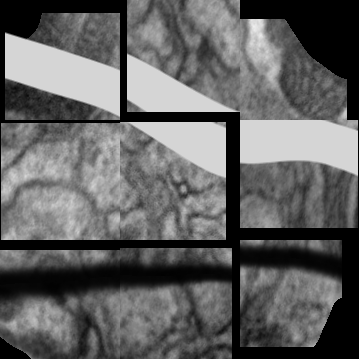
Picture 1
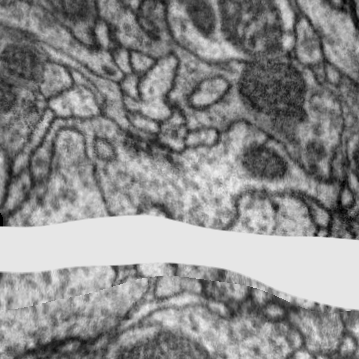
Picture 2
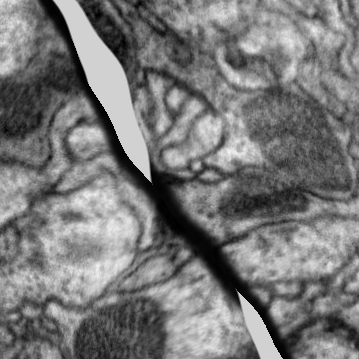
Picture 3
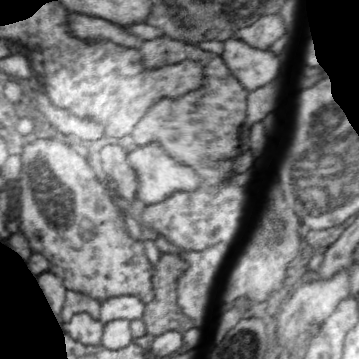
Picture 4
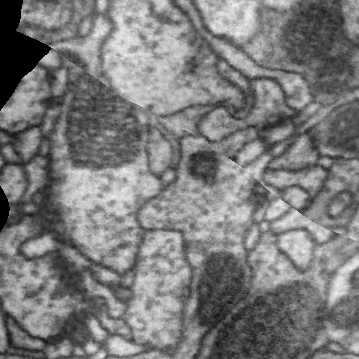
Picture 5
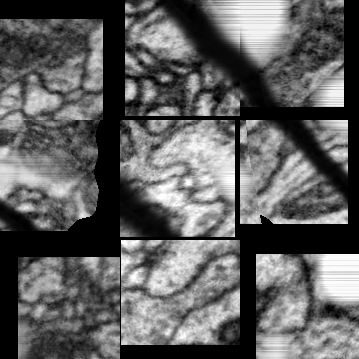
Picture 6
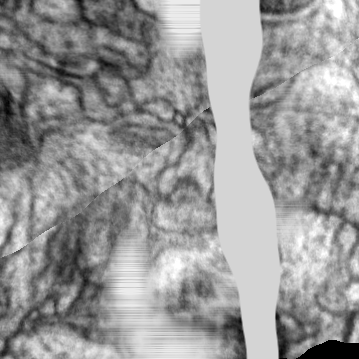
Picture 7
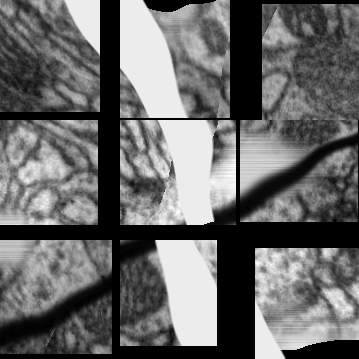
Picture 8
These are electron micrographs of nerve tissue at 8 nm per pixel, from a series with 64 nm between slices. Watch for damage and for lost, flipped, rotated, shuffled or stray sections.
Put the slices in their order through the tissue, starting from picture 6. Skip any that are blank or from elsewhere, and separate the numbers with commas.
6, 1, 7, 4, 2, 8, 5, 3

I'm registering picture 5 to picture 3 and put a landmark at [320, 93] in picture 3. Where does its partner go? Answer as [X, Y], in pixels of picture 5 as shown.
[310, 358]

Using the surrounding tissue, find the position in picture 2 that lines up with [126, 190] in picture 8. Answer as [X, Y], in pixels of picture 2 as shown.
[121, 134]

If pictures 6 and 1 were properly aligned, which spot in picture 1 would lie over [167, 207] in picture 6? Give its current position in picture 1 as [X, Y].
[198, 211]

